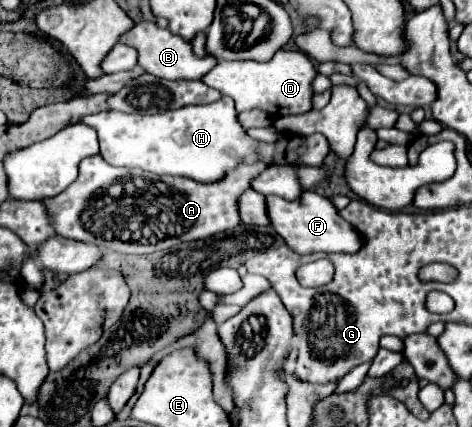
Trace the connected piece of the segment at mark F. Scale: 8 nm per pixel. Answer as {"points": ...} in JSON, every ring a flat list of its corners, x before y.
{"points":[[308,190,300,200,288,202,278,196,268,196,268,216,276,232,286,240,286,244,298,254,314,254,314,252,342,252,352,254,364,246,360,232,352,224,348,224,332,204,332,200]]}

